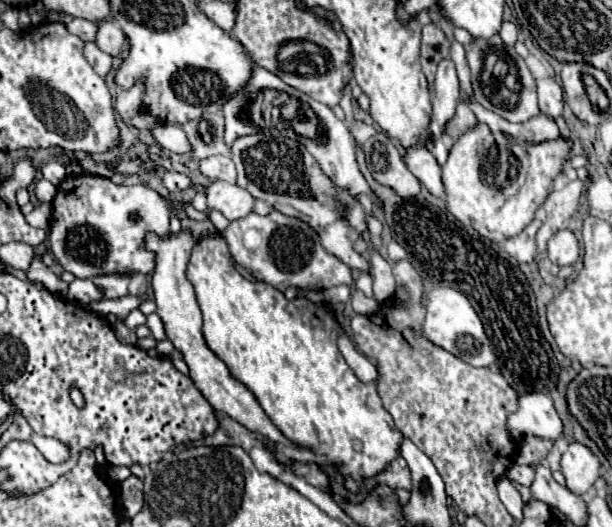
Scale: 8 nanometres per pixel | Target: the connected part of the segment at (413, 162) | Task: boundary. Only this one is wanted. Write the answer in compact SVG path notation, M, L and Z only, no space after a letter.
M418 148L418 150L408 150L406 152L406 164L410 172L428 188L430 194L436 198L444 198L444 184L440 178L440 166L436 158L430 154L428 148Z

